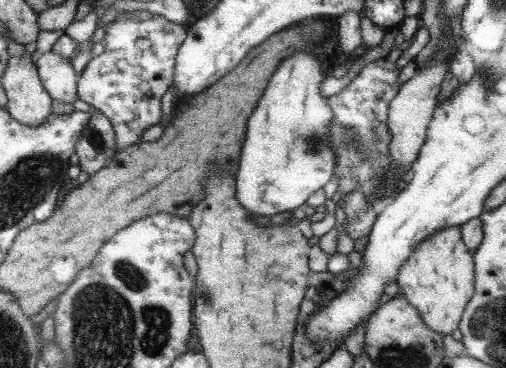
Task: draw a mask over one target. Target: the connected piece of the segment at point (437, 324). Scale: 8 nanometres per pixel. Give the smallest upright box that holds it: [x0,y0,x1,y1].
[396,226,474,334]

